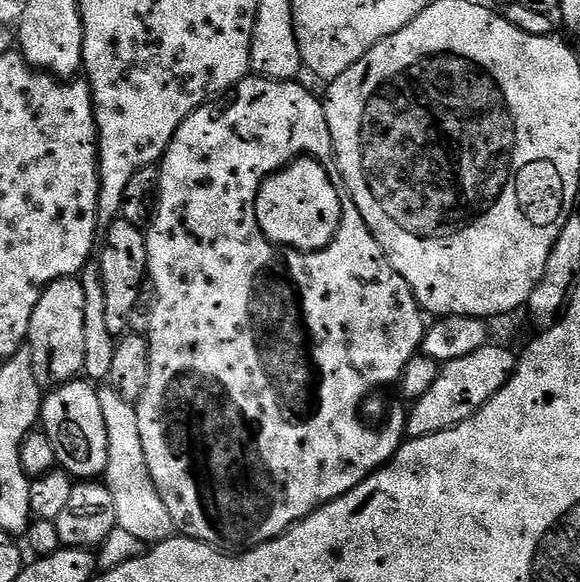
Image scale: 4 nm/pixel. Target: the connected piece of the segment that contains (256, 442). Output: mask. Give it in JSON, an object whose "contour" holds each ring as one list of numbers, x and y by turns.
{"contour":[[249,76,243,78,237,86,232,87,226,94,220,95,218,98,212,99,202,108,198,108,186,120,182,120,182,124,178,128,178,132,174,132,174,140,170,140,170,144,166,148,163,158,158,163,160,171,160,193,156,203,156,219,152,221,152,225,146,230,146,252,148,253,148,278,150,279,150,289,154,295,152,303,152,315,150,316,150,328,146,335,148,343,150,344,150,384,146,388,146,392,142,392,140,401,135,403,136,411,138,412,138,429,142,435,142,452,146,452,146,468,150,468,150,476,154,480,154,488,158,488,158,496,162,496,162,504,166,504,170,516,174,520,177,531,185,538,193,538,199,542,205,542,207,546,215,546,224,552,243,552,246,550,253,550,256,546,266,544,270,540,280,537,290,527,295,526,297,522,301,522,303,518,308,518,316,510,320,510,326,503,334,501,336,498,346,496,346,492,350,492,358,484,362,484,362,480,366,480,376,470,381,470,388,461,400,449,402,443,406,438,406,406,403,401,396,402,389,408,388,414,384,414,380,418,380,423,371,422,366,415,360,414,360,409,364,406,364,401,367,400,371,394,379,392,383,386,399,383,402,372,406,368,406,364,410,364,410,360,421,349,425,325,422,317,420,303,416,301,414,292,410,288,410,284,406,284,406,280,402,280,402,276,398,276,398,272,394,272,394,268,390,264,390,260,386,260,386,256,382,252,382,248,378,244,378,240,374,240,374,236,370,232,370,228,366,228,366,220,362,220,362,212,358,212,358,204,354,204,354,196,350,196,350,192,346,190,346,180,342,176,342,172,337,169,331,171,331,178,334,188,340,191,341,200,341,224,337,229,333,240,328,246,318,251,310,251,304,253,300,250,287,249,281,245,273,245,271,240,263,235,260,229,258,220,255,218,255,200,258,196,259,188,262,183,280,170,287,163,291,163,296,159,302,157,315,158,324,167,332,168,336,164,336,153,334,152,334,140,330,136,330,124,326,124,326,112,324,111,324,103,318,97,315,98,310,91,304,86,299,86,299,81,293,80,291,82,275,82,272,78,261,78,259,76]]}

